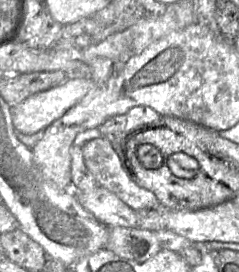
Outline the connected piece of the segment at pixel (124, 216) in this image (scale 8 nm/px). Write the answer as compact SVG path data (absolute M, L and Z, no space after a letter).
M97 187L90 192L77 192L76 196L82 207L104 225L138 228L136 211L109 190Z

